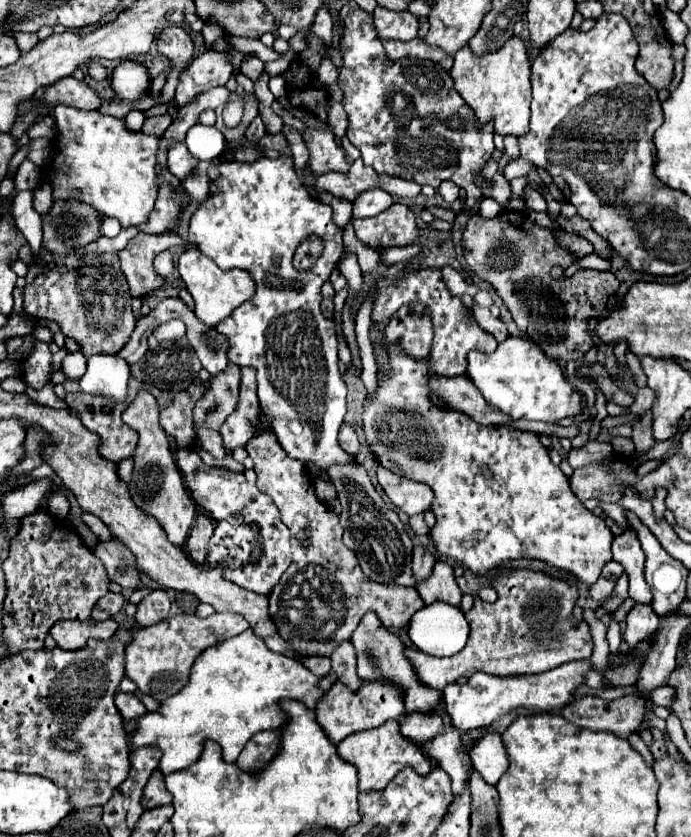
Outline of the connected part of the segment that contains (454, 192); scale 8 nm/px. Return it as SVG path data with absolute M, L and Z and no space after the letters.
M444 181L444 185L438 187L438 193L440 193L442 199L448 201L448 203L452 203L452 201L458 199L458 191L460 191L458 185L452 185L452 181Z

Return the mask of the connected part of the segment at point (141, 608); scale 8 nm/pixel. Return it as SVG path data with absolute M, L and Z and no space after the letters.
M154 589L150 595L146 595L140 603L138 603L138 611L136 611L136 621L142 627L154 625L156 621L162 621L168 617L170 611L170 599L166 595L164 589Z

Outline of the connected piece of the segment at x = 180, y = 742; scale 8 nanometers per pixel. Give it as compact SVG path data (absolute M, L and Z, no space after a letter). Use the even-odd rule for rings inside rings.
M246 629L244 633L230 637L228 641L220 641L220 645L212 645L212 649L206 649L196 659L188 685L180 693L164 701L156 713L146 713L138 719L138 729L130 737L130 747L138 749L138 747L154 745L162 749L164 757L160 759L160 771L164 775L172 771L188 769L188 765L198 761L204 751L206 741L218 743L222 747L222 759L226 763L234 763L254 733L266 731L266 729L278 729L288 721L288 715L280 709L278 701L290 697L290 699L302 701L308 709L314 709L322 695L318 681L320 679L312 671L304 669L300 661L270 651L264 645L264 641L258 635L254 635L252 629Z

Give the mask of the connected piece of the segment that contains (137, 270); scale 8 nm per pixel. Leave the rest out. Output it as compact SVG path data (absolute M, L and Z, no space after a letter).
M138 233L132 241L128 241L128 245L118 253L118 257L122 273L128 279L132 297L146 297L164 285L166 279L156 273L152 261L164 249L184 243L186 239L182 239L178 233L168 233L168 237Z

